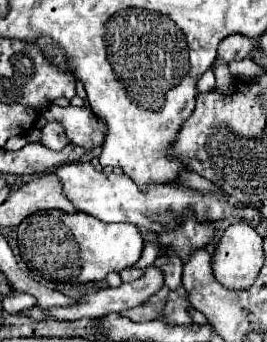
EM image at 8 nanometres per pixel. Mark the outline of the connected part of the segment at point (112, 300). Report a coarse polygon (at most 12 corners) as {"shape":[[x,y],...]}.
{"shape":[[150,265],[136,281],[84,295],[72,309],[44,317],[36,307],[32,319],[78,321],[138,307],[158,293],[164,273]]}

